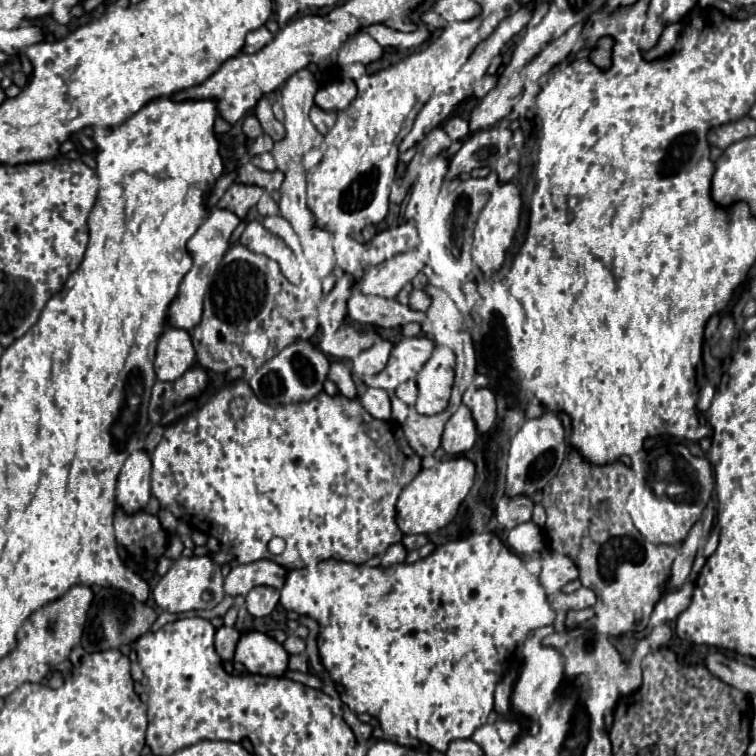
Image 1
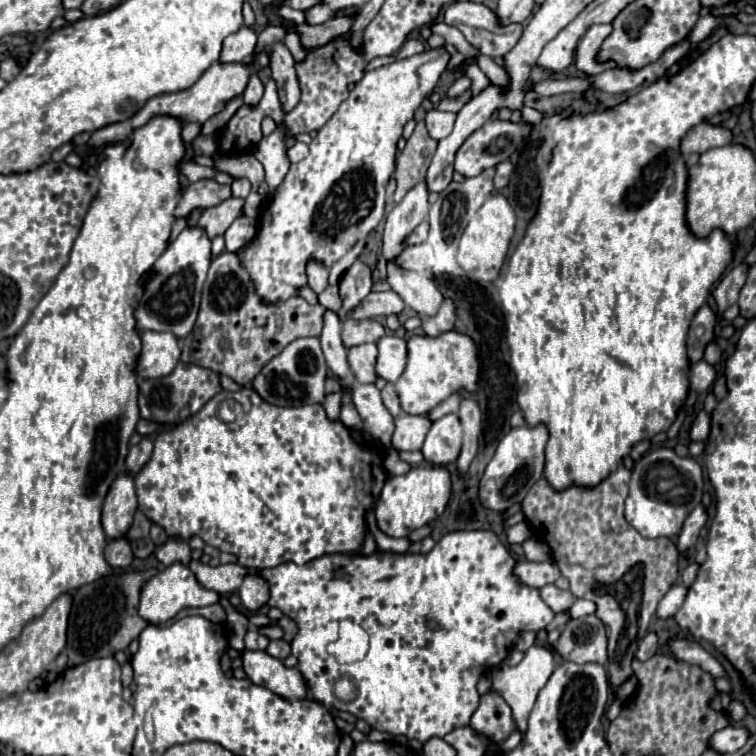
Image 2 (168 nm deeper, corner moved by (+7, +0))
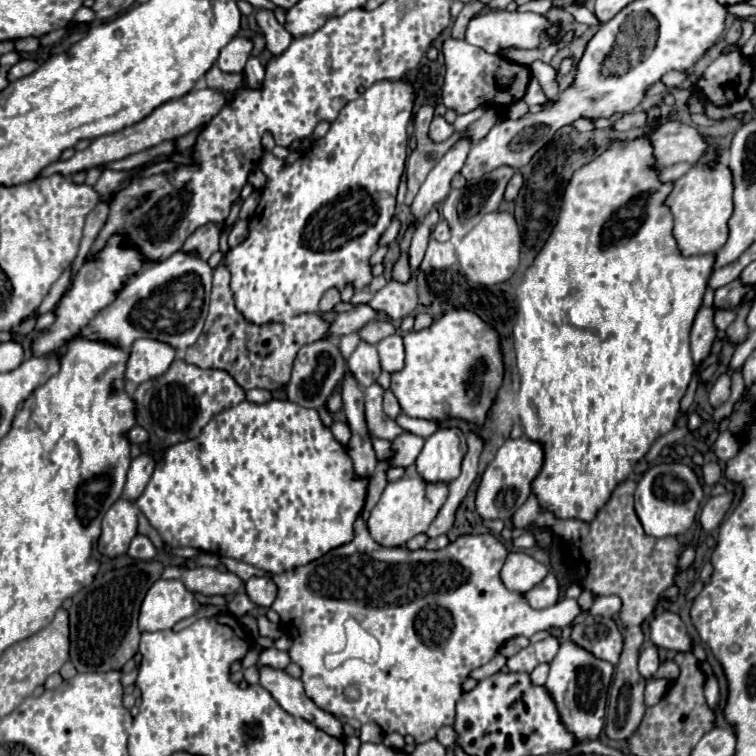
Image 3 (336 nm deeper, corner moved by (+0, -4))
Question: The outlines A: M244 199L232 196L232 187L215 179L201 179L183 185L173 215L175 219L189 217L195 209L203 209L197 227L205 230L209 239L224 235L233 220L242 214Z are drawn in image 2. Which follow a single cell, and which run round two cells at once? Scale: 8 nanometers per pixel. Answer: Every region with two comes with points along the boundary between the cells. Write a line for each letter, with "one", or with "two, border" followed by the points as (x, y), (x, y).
A: two, border (232, 196), (214, 206), (203, 209)

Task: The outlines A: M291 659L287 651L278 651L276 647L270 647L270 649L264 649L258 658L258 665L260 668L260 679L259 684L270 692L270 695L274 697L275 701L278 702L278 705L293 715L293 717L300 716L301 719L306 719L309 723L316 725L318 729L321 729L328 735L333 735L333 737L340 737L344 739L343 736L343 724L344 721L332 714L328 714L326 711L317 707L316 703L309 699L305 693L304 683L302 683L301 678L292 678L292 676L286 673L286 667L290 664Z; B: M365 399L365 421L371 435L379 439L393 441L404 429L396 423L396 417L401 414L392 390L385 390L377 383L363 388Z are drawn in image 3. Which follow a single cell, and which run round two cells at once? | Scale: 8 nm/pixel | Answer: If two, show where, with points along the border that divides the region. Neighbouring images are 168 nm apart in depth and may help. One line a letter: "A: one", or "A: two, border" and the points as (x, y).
A: two, border (259, 666), (268, 665), (285, 670)
B: two, border (385, 390), (382, 396), (382, 408), (386, 414), (395, 420)

